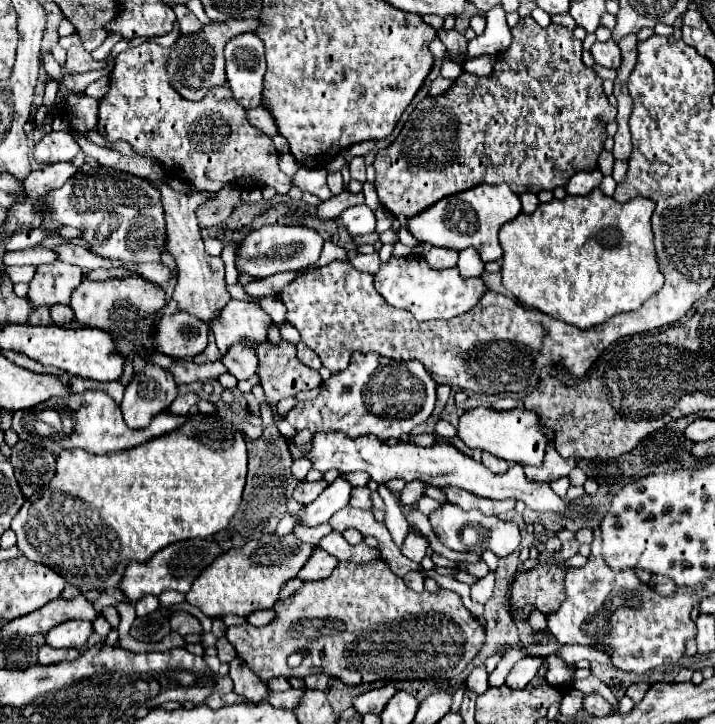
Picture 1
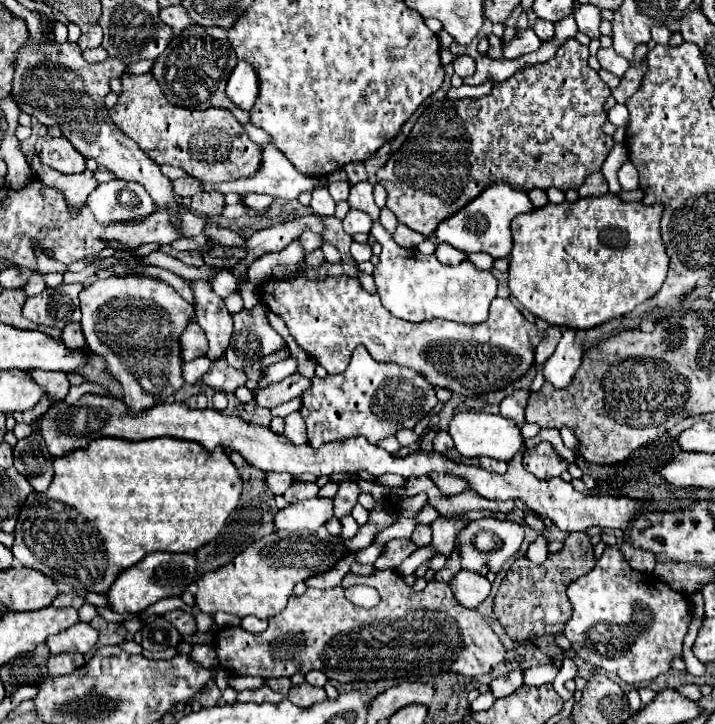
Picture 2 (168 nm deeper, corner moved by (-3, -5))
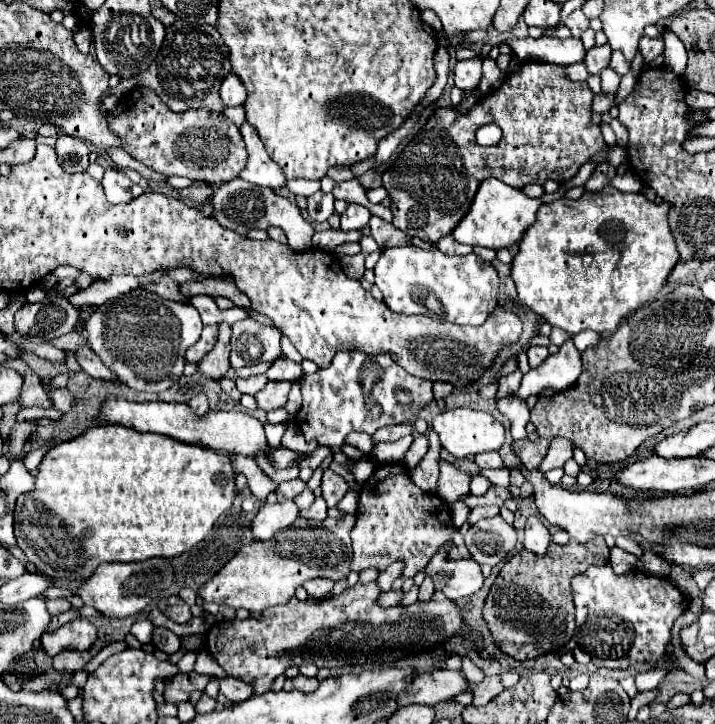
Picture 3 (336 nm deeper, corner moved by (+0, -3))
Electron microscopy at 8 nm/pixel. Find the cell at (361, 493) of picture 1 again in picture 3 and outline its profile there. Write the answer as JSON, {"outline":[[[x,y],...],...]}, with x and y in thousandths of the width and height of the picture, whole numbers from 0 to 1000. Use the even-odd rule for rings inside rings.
{"outline":[[[455,648],[449,673],[452,673],[452,689],[457,692],[457,700],[469,700],[485,681],[485,664],[463,648]]]}

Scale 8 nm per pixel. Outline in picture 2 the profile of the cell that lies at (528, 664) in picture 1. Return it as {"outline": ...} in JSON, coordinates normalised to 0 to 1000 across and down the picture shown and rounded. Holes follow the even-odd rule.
{"outline":[[[713,927],[710,932],[691,938],[691,941],[685,943],[685,952],[688,952],[691,965],[710,963],[713,957],[719,957],[719,954],[733,943],[730,935],[733,935],[733,927]]]}

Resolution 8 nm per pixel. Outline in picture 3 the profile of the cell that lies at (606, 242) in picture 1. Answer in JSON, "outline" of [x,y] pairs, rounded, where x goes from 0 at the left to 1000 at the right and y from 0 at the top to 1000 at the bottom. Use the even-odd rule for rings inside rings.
{"outline":[[[855,256],[843,264],[818,264],[813,275],[779,275],[751,291],[751,302],[734,316],[723,352],[717,355],[715,383],[726,416],[745,432],[765,441],[768,449],[804,463],[815,454],[857,460],[871,438],[902,424],[930,394],[933,380],[950,360],[941,325],[933,308],[936,280],[905,278],[897,267],[869,267]]]}

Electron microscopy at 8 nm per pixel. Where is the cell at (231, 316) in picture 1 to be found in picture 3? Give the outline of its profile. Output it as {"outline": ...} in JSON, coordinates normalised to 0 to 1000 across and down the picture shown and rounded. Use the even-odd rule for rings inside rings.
{"outline":[[[354,441],[326,446],[323,463],[323,507],[337,510],[362,499],[382,501],[393,490],[393,457],[362,449]]]}

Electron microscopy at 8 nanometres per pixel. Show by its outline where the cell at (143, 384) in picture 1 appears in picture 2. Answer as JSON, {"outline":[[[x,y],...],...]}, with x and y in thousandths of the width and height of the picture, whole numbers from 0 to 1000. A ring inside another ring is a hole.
{"outline":[[[154,383],[145,388],[131,388],[112,405],[115,427],[115,457],[123,482],[143,493],[154,518],[173,537],[173,557],[196,570],[218,557],[232,554],[243,540],[257,532],[255,523],[255,493],[252,493],[252,460],[269,443],[271,421],[260,419],[238,394],[204,383]]]}

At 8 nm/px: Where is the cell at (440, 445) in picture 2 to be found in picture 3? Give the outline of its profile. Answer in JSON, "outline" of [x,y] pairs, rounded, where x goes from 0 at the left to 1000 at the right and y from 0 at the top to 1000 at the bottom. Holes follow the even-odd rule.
{"outline":[[[586,601],[586,604],[575,612],[572,623],[566,626],[566,637],[569,637],[572,648],[578,648],[578,645],[583,642],[583,634],[589,634],[589,631],[597,626],[597,620],[600,620],[600,609],[597,609],[597,604],[594,604],[594,601]]]}

